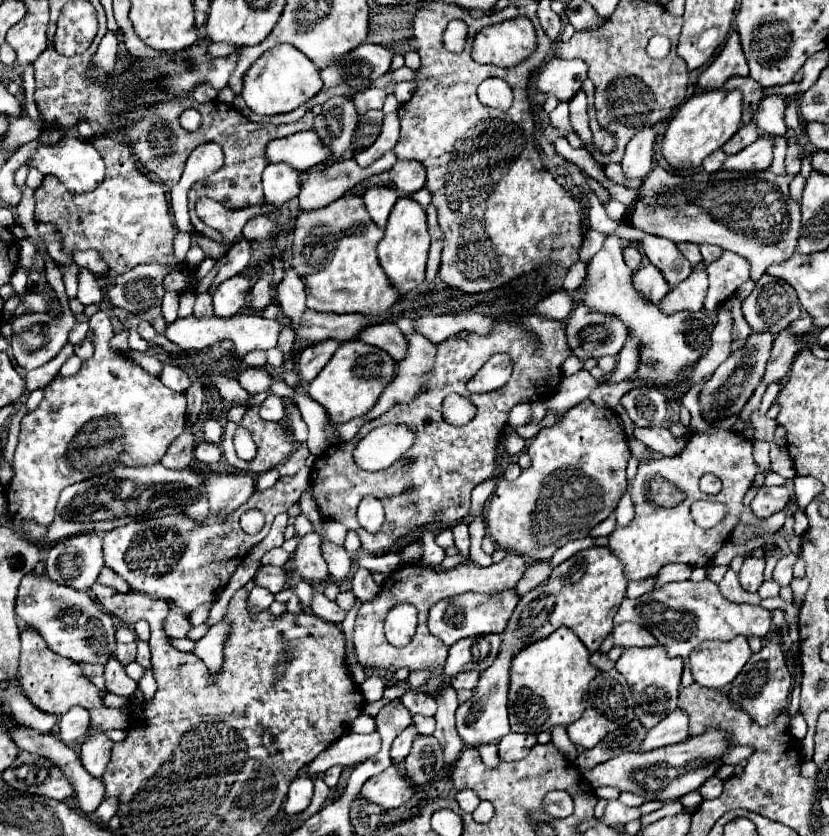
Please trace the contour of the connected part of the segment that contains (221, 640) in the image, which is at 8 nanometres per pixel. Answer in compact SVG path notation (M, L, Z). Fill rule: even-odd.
M223 618L221 622L217 622L215 626L209 628L209 632L197 640L195 644L195 654L205 662L207 670L217 676L221 672L223 666L223 646L229 638L229 620Z

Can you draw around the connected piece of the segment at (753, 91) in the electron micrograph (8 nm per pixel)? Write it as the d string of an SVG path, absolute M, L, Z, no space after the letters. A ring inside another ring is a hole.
M733 76L725 82L727 90L741 88L743 90L743 100L745 100L745 110L743 110L743 122L749 122L753 118L751 106L757 106L763 98L763 88L751 78L751 76Z

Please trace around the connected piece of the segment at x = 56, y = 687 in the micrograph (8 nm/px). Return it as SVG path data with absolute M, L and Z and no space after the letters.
M23 630L21 632L21 662L19 662L19 682L21 688L25 690L27 696L31 696L31 702L51 714L65 714L73 706L83 706L87 710L93 708L93 718L91 726L101 726L101 728L127 728L129 726L129 712L127 710L109 710L103 706L103 700L99 698L97 686L93 686L89 680L83 678L81 668L69 660L63 658L47 648L43 638L33 630Z

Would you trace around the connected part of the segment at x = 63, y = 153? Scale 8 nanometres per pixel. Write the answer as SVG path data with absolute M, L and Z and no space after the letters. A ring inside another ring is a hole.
M63 138L57 146L39 146L37 152L33 154L33 158L29 160L31 166L35 166L39 172L43 174L53 174L57 176L69 192L91 192L95 190L103 178L105 178L105 164L103 164L103 158L101 154L93 148L91 142L85 142L81 138Z

